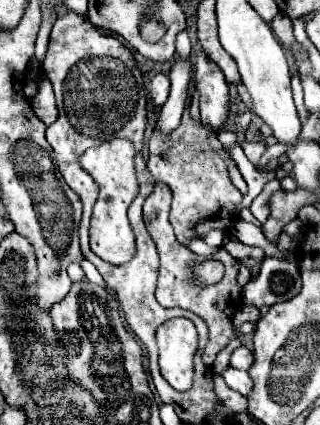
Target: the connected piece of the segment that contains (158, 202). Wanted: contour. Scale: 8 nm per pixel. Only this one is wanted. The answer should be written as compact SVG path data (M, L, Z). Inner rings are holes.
M156 182L154 192L146 198L144 208L142 208L144 226L146 226L148 234L152 236L152 240L156 242L158 254L160 254L160 276L158 276L156 300L164 308L184 308L184 310L190 310L190 312L198 314L208 324L210 340L208 340L208 346L206 346L202 358L204 358L206 366L212 366L216 354L230 340L240 338L240 332L232 324L232 318L234 318L236 310L242 306L242 288L236 282L240 262L236 258L232 258L226 250L222 250L222 264L224 264L222 280L212 284L212 286L196 286L196 288L192 288L192 278L188 274L188 266L196 264L196 254L190 252L186 246L182 246L176 240L176 236L172 232L172 226L168 222L168 210L170 210L170 190L168 190L168 186L164 186L164 182Z

